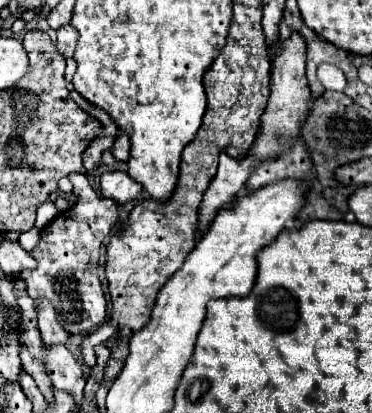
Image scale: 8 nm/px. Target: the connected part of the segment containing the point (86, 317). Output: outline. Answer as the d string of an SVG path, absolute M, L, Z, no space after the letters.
M74 172L68 178L78 194L78 202L42 228L40 242L32 250L38 266L34 270L24 270L20 276L34 300L38 300L38 296L46 296L54 304L58 322L66 332L84 334L100 326L106 318L106 298L98 280L98 258L102 240L110 234L118 220L118 206L116 202L96 194L84 174Z

